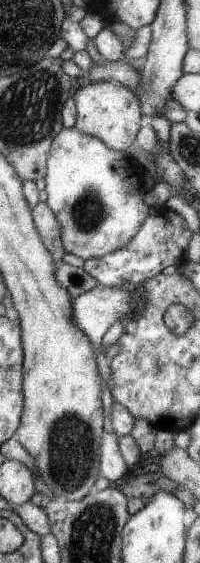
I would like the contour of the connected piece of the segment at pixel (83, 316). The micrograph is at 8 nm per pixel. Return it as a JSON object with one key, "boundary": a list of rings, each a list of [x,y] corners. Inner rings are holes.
{"boundary":[[[101,284],[96,285],[94,289],[90,289],[86,291],[86,293],[78,295],[78,297],[72,298],[72,319],[74,323],[76,323],[76,327],[78,327],[78,329],[88,337],[88,341],[92,343],[99,374],[101,374],[110,391],[112,391],[112,381],[110,381],[110,372],[108,369],[109,358],[106,357],[103,352],[102,339],[116,321],[123,321],[130,317],[132,303],[129,303],[129,299],[132,299],[132,288],[108,287]]]}

